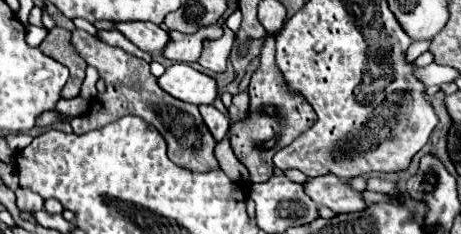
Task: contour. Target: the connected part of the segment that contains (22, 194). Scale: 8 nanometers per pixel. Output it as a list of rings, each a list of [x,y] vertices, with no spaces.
[[[24,187],[16,189],[16,199],[18,199],[16,203],[18,203],[20,211],[32,213],[32,211],[40,211],[44,207],[44,199],[38,193],[34,193],[30,189],[24,189]]]

